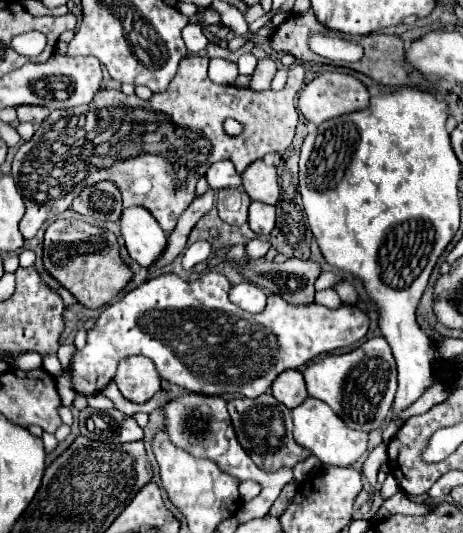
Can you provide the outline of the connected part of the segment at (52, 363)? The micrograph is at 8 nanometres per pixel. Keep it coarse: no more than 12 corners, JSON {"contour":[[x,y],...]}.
{"contour":[[54,354],[42,356],[42,368],[60,378],[62,364]]}

